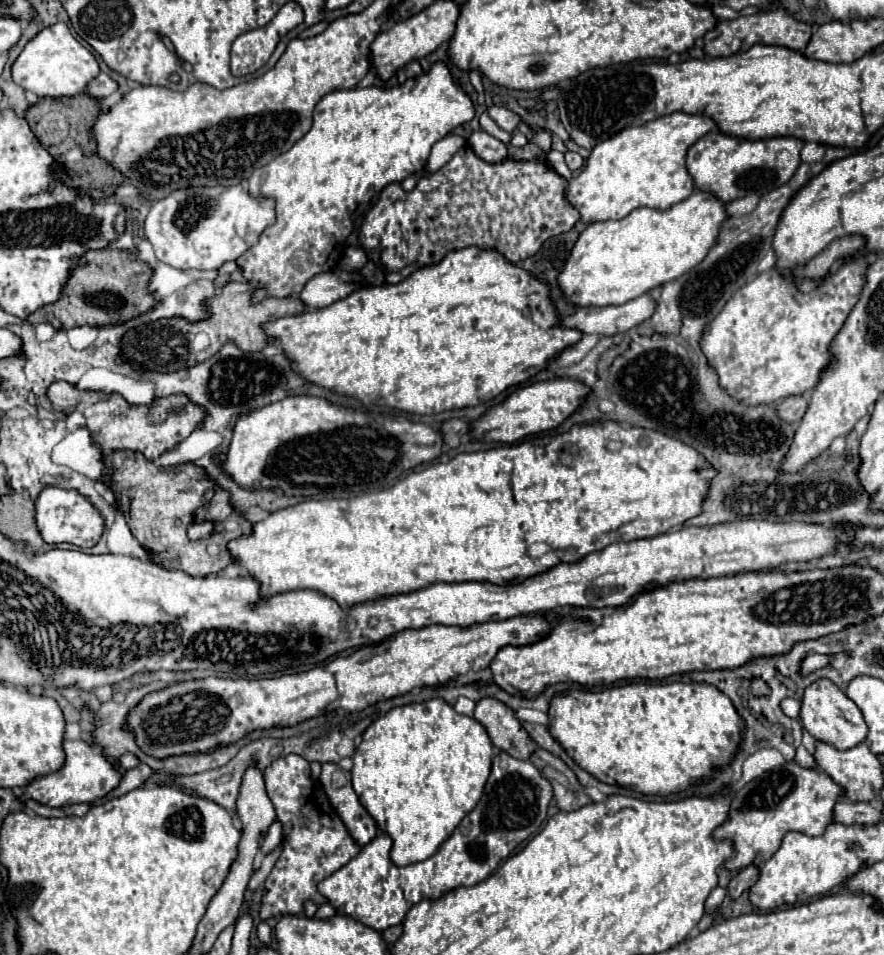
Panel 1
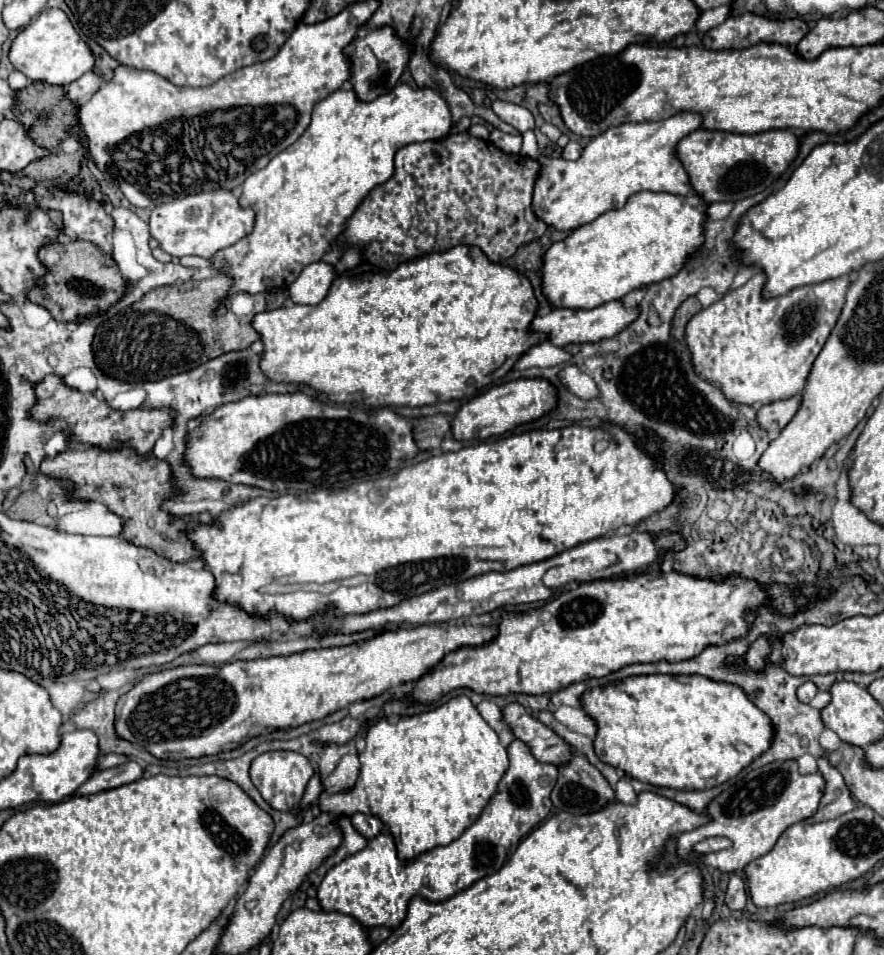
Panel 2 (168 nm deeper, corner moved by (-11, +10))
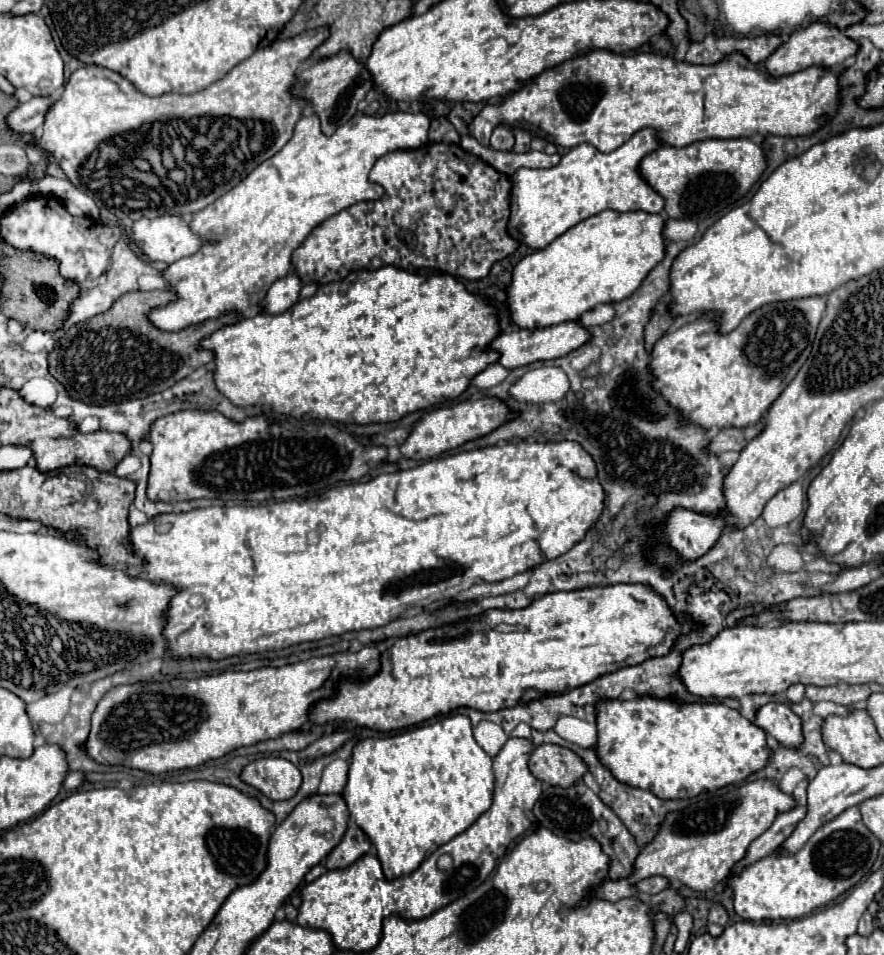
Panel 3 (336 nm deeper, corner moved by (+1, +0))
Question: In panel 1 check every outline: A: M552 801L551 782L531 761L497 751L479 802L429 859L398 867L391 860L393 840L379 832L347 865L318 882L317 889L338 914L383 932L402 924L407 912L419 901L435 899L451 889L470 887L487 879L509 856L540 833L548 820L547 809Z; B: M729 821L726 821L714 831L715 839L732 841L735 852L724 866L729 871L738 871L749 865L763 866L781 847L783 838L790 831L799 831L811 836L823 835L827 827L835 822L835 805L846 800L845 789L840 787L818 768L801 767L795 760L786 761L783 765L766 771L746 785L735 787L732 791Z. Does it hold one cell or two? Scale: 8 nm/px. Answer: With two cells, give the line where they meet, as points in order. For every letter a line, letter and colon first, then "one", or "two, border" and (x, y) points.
A: one
B: one

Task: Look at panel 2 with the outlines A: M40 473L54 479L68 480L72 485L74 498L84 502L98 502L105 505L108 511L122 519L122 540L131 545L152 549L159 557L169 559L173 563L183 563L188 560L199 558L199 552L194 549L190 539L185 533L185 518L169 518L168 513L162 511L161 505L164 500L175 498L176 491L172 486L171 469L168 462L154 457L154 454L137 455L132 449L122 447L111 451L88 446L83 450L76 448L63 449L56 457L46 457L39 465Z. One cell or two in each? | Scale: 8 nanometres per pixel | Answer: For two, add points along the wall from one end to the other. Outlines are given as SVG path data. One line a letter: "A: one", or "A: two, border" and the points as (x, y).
A: one

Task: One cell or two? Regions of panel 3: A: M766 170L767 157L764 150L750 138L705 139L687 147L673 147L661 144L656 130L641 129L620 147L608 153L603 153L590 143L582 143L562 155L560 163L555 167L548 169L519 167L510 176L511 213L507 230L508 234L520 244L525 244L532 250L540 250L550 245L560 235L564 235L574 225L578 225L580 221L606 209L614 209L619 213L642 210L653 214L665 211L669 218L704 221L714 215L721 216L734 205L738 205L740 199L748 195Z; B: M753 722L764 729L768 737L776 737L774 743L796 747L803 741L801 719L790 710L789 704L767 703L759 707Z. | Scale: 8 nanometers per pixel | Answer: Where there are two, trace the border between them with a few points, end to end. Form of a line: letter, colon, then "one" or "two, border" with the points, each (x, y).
A: two, border (660, 143), (639, 163), (639, 171), (664, 199), (665, 210)
B: one

